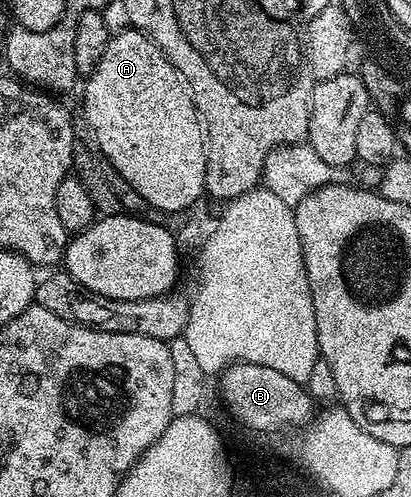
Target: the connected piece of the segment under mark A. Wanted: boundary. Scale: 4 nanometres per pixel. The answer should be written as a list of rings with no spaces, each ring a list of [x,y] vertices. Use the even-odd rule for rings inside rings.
[[[126,27],[121,32],[112,35],[111,40],[105,46],[105,54],[101,54],[101,62],[91,71],[90,76],[86,77],[83,88],[83,112],[85,122],[91,128],[95,141],[99,144],[99,149],[103,151],[111,160],[111,165],[118,170],[121,178],[145,198],[154,208],[159,208],[163,212],[187,212],[202,197],[205,192],[205,170],[207,169],[207,146],[205,143],[205,129],[200,121],[199,113],[195,111],[195,101],[184,81],[181,79],[174,66],[167,61],[167,56],[162,50],[153,43],[144,32],[138,32],[133,27]],[[183,112],[189,112],[187,120],[182,120]]]

